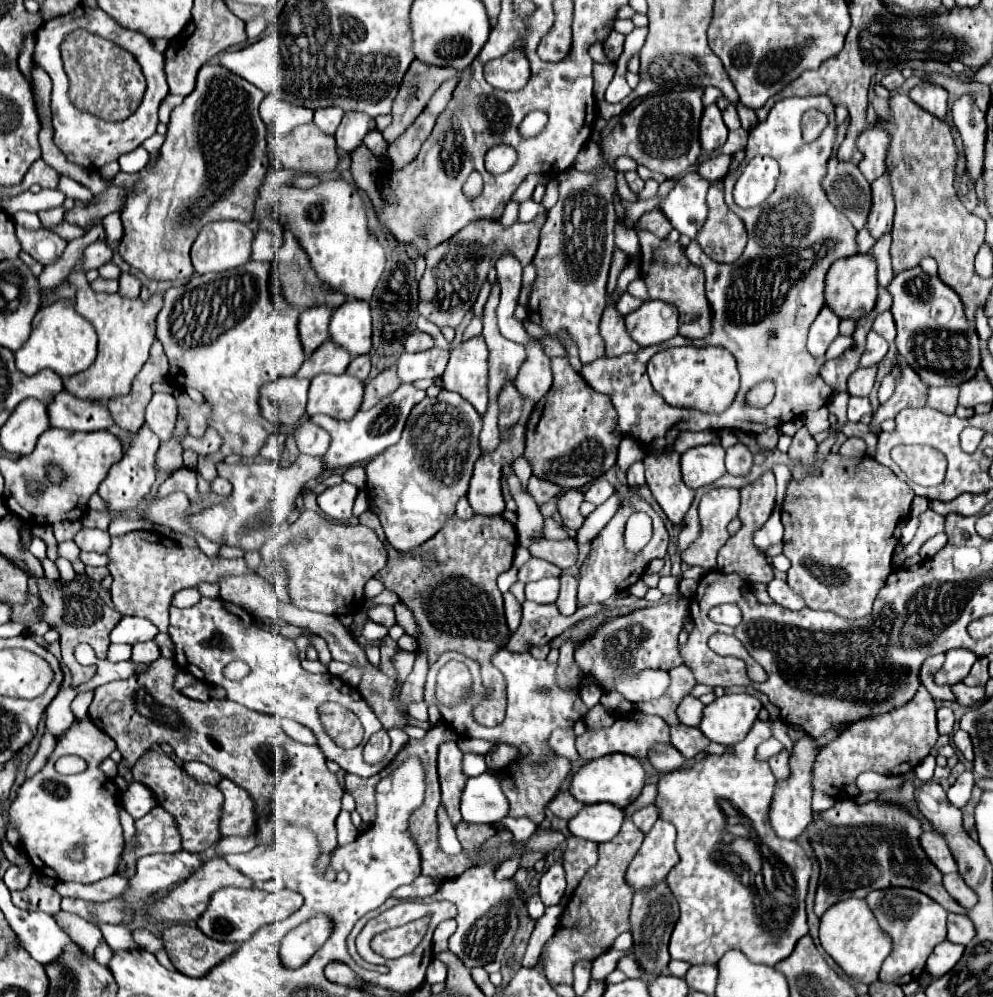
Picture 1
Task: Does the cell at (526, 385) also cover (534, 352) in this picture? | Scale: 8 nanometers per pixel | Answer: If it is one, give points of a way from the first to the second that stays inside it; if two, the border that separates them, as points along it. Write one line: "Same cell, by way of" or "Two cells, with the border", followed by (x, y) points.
Same cell, by way of (536, 369)

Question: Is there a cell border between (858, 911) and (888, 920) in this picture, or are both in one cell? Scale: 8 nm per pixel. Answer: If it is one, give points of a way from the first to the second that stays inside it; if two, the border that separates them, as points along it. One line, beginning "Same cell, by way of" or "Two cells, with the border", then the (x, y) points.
Two cells, with the border (865, 898), (872, 914), (877, 919), (879, 927), (886, 931), (892, 939), (891, 954), (885, 959), (883, 966), (880, 968), (878, 980)

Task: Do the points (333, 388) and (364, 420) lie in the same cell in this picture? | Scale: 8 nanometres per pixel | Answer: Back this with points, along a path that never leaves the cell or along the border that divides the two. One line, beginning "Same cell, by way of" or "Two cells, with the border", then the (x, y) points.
Two cells, with the border (309, 418), (310, 416), (316, 414), (325, 414), (329, 417), (332, 417), (333, 419), (348, 421), (351, 420), (360, 410)

